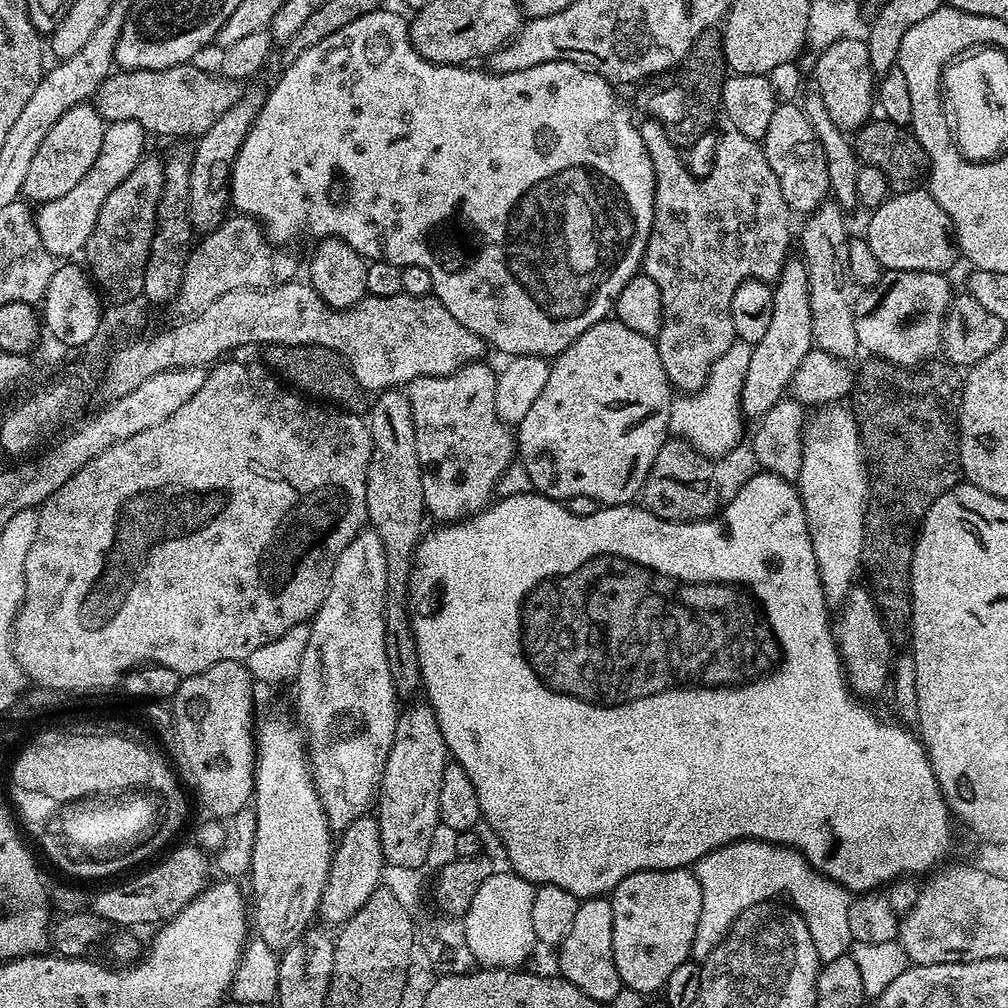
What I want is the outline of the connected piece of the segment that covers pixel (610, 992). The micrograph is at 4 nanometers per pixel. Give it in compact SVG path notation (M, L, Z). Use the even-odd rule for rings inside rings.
M603 896L587 897L574 917L574 926L570 926L570 934L566 934L566 938L558 946L559 975L578 986L578 990L582 990L590 998L601 1002L612 1002L622 987L620 975L614 966L613 922L611 899Z

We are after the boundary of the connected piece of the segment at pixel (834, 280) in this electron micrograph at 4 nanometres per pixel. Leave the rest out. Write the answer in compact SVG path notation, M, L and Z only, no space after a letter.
M825 202L807 217L804 229L798 232L799 255L804 261L808 271L808 285L810 286L810 318L812 319L812 343L821 348L826 354L836 356L840 360L851 361L852 355L858 352L860 343L858 334L854 330L856 321L856 302L858 299L858 286L850 274L850 250L848 242L848 224L844 221L845 213L835 203Z

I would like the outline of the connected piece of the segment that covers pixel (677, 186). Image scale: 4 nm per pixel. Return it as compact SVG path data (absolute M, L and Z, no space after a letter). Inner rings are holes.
M656 118L646 119L650 120L643 121L641 119L638 127L642 134L642 142L646 146L646 154L650 154L650 162L654 166L656 213L652 223L652 233L644 251L642 272L643 275L654 278L654 283L656 283L658 290L662 294L662 326L660 327L660 333L654 338L656 349L658 350L658 358L662 358L662 366L666 370L668 380L672 383L673 389L679 390L684 394L691 394L697 392L708 380L708 374L712 371L714 362L718 362L718 358L722 358L722 354L726 354L726 350L730 350L730 346L737 343L738 337L734 330L732 315L730 314L730 302L734 298L734 290L738 290L738 286L742 286L742 282L747 280L763 280L765 282L779 280L784 269L784 263L790 258L788 247L791 244L793 247L794 244L794 228L792 232L794 213L788 207L786 198L782 198L782 186L778 186L778 178L774 178L774 170L770 170L770 162L766 162L766 154L763 147L757 141L746 138L746 134L738 134L731 130L726 131L721 139L719 161L714 162L714 170L710 170L710 174L706 178L698 180L679 165L679 161L676 158L680 155L681 149L670 142L663 123Z

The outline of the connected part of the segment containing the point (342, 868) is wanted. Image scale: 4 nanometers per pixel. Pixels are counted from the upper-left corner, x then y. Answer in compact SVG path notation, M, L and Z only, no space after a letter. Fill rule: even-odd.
M375 815L359 816L350 826L339 833L338 843L332 853L332 866L326 878L326 886L320 899L321 917L325 916L333 926L339 926L362 906L366 906L366 898L381 887L386 869L382 838L380 837L380 822Z

